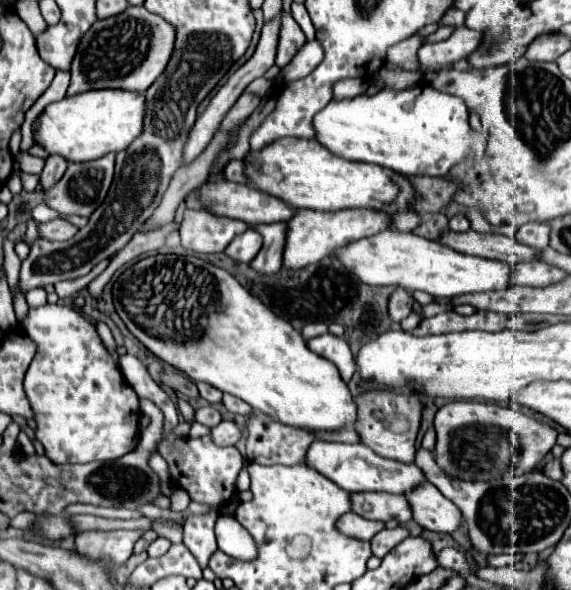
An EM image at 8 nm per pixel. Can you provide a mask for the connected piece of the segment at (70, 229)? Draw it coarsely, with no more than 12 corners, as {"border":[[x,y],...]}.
{"border":[[65,218],[39,224],[39,234],[49,240],[69,240],[77,234]]}

